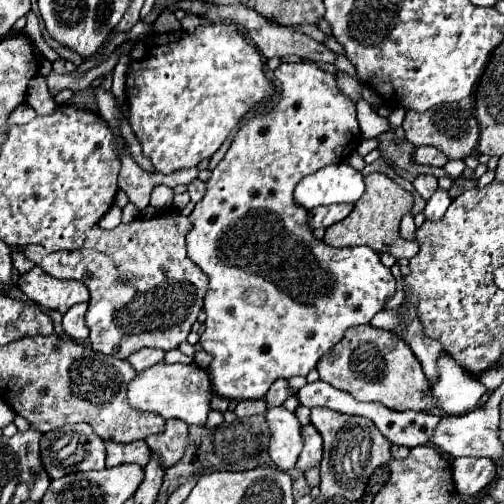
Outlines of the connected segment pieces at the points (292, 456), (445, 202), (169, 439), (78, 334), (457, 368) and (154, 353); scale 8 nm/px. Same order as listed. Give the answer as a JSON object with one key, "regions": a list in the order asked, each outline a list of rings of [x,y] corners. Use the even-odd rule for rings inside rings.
{"regions":[[[[284,406],[270,408],[266,412],[266,420],[268,420],[268,426],[272,430],[268,454],[278,470],[288,472],[296,466],[296,460],[302,452],[300,422]]],[[[438,188],[438,190],[432,194],[432,198],[426,202],[426,208],[424,208],[426,218],[428,218],[428,220],[438,220],[438,218],[442,218],[444,212],[448,210],[450,202],[452,202],[452,200],[450,200],[448,192],[442,190],[442,188]]],[[[166,420],[166,428],[162,434],[148,436],[146,444],[152,454],[160,456],[164,470],[174,466],[188,446],[188,424],[182,420]]],[[[76,304],[72,306],[66,314],[64,314],[64,320],[62,320],[62,326],[64,326],[64,332],[72,338],[72,340],[84,340],[88,338],[88,326],[84,322],[84,316],[86,316],[86,310],[88,310],[88,304]]],[[[440,356],[440,378],[432,386],[434,398],[438,398],[438,410],[444,414],[460,414],[476,408],[480,398],[488,392],[486,386],[466,372],[452,356]]],[[[146,348],[146,350],[140,350],[140,352],[134,352],[130,358],[128,358],[128,362],[140,372],[140,370],[144,370],[144,368],[150,368],[152,364],[156,364],[156,362],[160,362],[162,358],[164,358],[164,350],[158,350],[158,348]]]]}

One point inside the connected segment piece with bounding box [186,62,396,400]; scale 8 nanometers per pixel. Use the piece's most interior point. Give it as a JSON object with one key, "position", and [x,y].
{"position":[278,299]}

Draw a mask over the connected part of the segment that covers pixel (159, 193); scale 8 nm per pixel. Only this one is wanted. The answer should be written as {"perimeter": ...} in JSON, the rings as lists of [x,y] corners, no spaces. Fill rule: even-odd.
{"perimeter":[[[156,186],[152,190],[152,200],[150,200],[150,206],[162,210],[162,208],[170,208],[172,206],[172,198],[174,198],[174,192],[172,188],[168,186]]]}

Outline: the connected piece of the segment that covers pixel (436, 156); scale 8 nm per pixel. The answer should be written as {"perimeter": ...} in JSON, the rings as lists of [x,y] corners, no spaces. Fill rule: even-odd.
{"perimeter":[[[420,146],[414,152],[414,162],[418,164],[430,164],[430,166],[444,166],[448,162],[448,158],[444,158],[444,154],[440,154],[440,150],[436,150],[434,146]]]}

